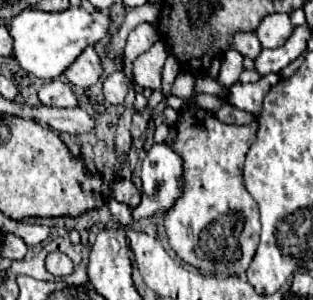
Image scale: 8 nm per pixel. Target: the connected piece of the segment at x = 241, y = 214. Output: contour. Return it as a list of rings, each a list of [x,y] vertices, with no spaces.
[[[184,106],[176,122],[172,148],[184,160],[184,194],[164,214],[164,226],[174,252],[200,270],[240,276],[256,254],[260,214],[242,180],[244,158],[256,138],[256,130],[256,122],[248,126],[222,124],[200,106]]]

